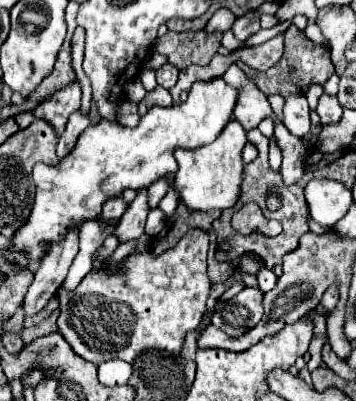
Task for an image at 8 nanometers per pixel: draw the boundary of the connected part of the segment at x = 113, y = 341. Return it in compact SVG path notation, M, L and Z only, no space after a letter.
M194 229L188 231L180 243L162 255L154 255L150 249L132 253L118 263L118 269L112 271L114 263L108 263L106 257L96 257L92 263L90 273L80 281L80 285L72 291L58 289L60 301L60 317L58 317L58 331L64 335L68 345L84 359L92 363L104 363L108 359L122 359L132 363L136 355L156 349L168 351L172 355L182 353L182 345L186 333L194 331L202 315L206 313L206 301L210 297L210 277L206 265L206 251L208 251L208 233Z

